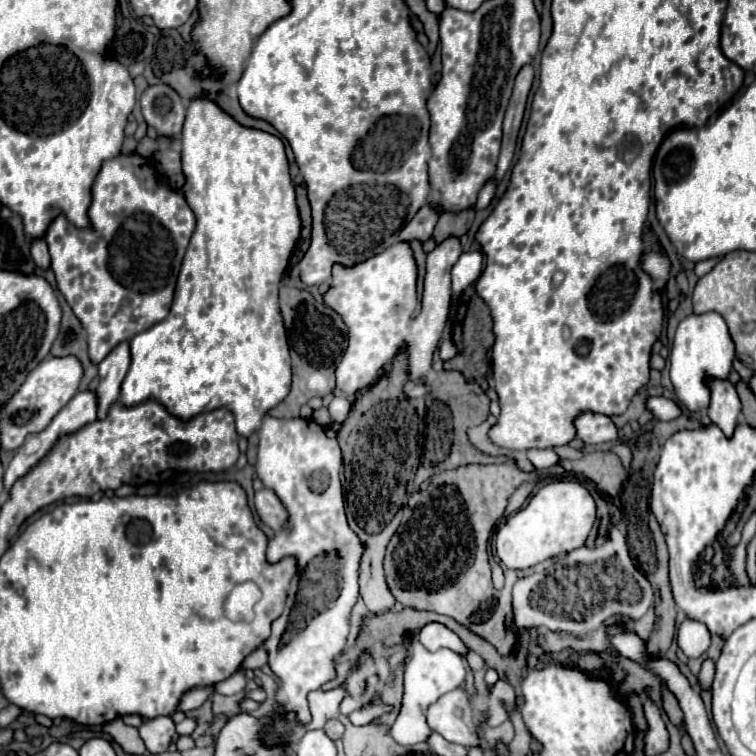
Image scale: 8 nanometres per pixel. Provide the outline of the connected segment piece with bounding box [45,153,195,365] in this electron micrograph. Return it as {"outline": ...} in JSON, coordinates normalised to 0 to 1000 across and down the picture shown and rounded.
{"outline":[[[173,202],[136,216],[123,242],[118,290],[118,303],[102,303],[99,298],[91,298],[86,284],[78,284],[67,295],[60,319],[65,324],[67,356],[75,366],[78,385],[110,427],[118,451],[118,472],[126,483],[131,483],[157,454],[171,451],[224,417],[239,343],[250,324],[250,313],[258,306],[258,284],[242,258],[216,242],[200,210]]]}

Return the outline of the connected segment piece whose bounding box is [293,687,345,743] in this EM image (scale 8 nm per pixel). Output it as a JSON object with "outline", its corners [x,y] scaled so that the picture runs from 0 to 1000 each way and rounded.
{"outline":[[[454,909],[440,911],[440,914],[409,917],[409,935],[411,935],[414,954],[409,959],[403,959],[403,964],[388,964],[388,983],[398,975],[398,970],[403,970],[409,964],[425,964],[435,951],[446,948],[448,930],[454,927],[454,919],[456,919]]]}

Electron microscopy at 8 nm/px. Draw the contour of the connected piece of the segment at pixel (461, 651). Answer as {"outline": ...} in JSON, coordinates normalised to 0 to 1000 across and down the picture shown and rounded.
{"outline":[[[581,824],[562,827],[554,835],[554,851],[562,853],[567,861],[591,856],[591,858],[602,861],[610,869],[618,869],[618,864],[620,864],[620,856],[599,835],[594,835],[589,827],[581,827]]]}

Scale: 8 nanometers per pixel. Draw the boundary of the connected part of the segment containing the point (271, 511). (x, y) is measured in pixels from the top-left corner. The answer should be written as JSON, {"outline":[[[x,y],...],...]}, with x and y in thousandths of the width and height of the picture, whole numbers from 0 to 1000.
{"outline":[[[345,647],[337,652],[337,673],[345,689],[361,702],[372,700],[372,694],[377,692],[377,671],[358,647]]]}

